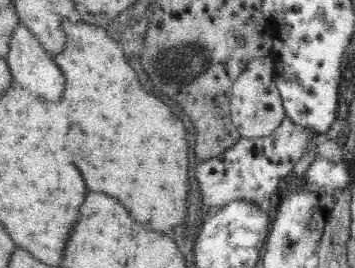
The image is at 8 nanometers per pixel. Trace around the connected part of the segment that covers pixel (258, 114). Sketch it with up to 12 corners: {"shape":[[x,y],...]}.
{"shape":[[276,55],[253,58],[232,84],[241,138],[285,119]]}

